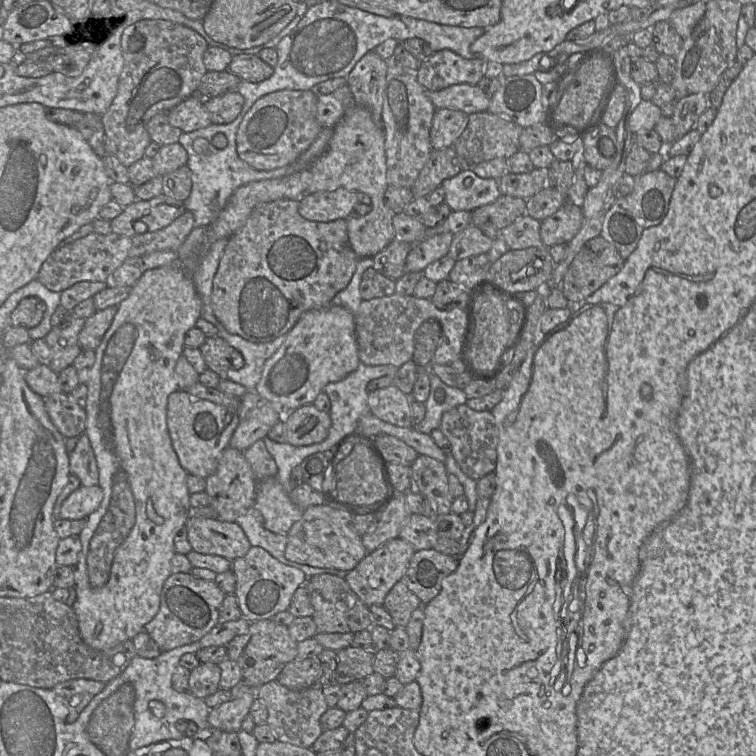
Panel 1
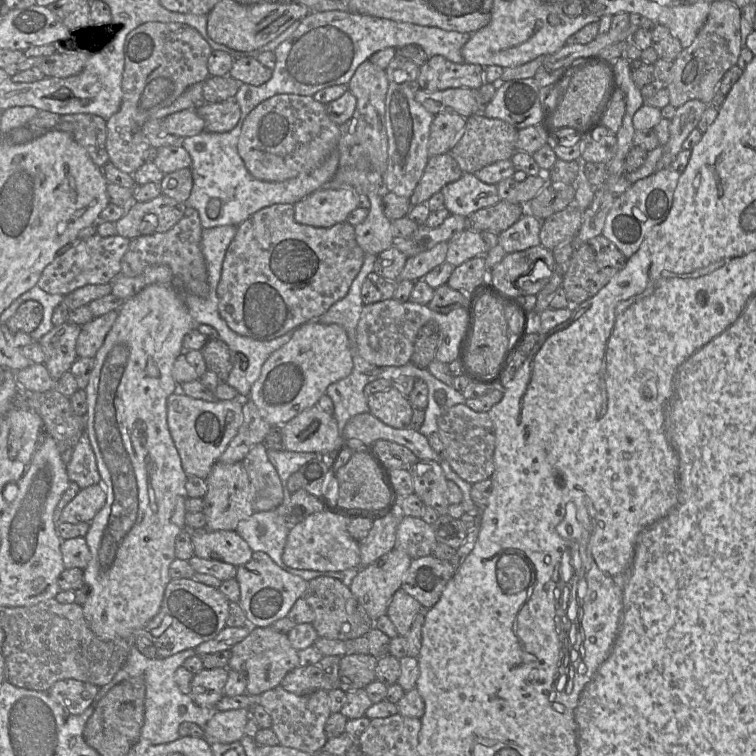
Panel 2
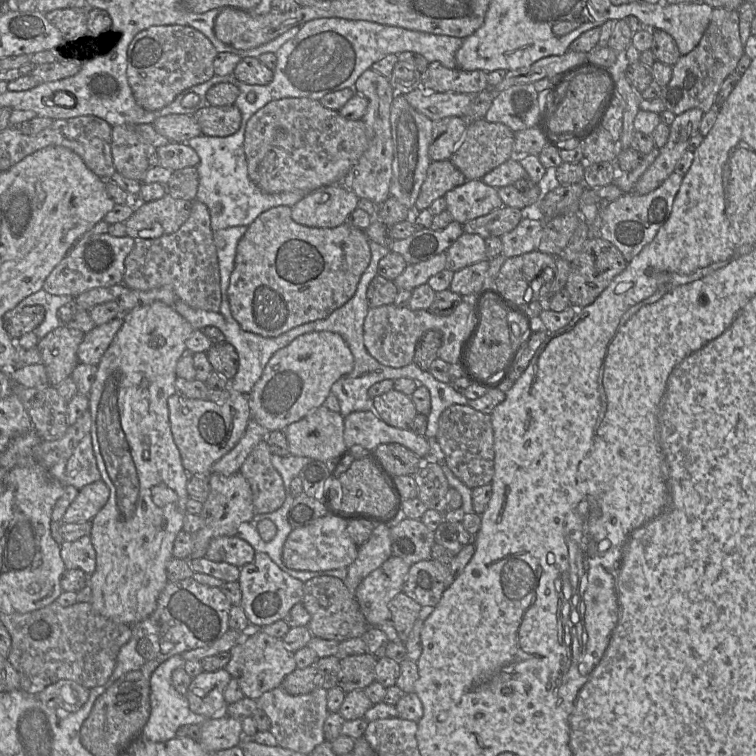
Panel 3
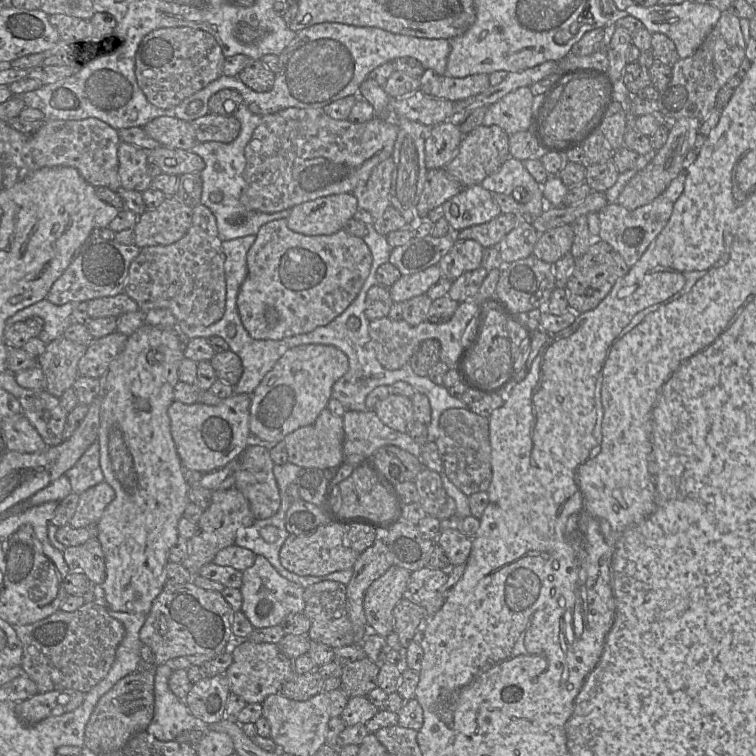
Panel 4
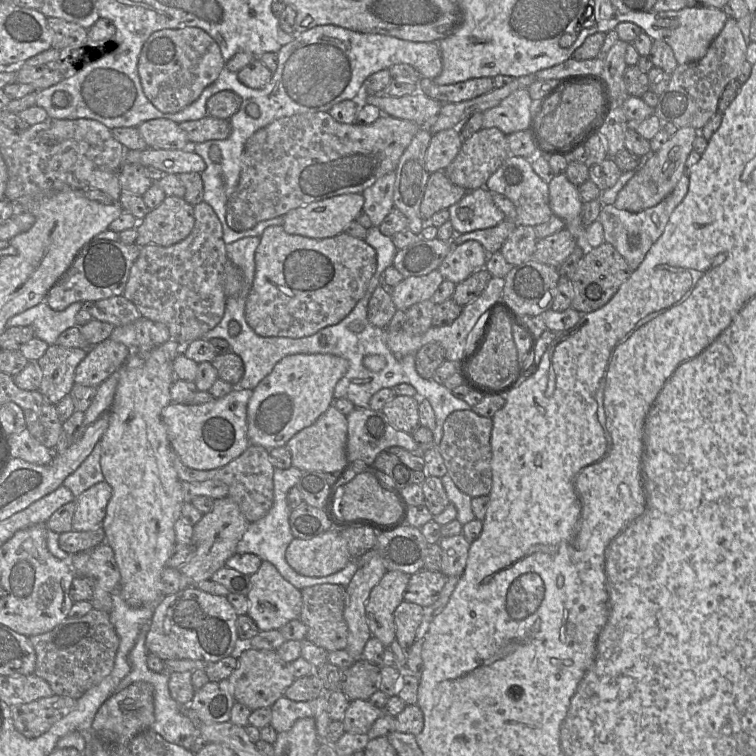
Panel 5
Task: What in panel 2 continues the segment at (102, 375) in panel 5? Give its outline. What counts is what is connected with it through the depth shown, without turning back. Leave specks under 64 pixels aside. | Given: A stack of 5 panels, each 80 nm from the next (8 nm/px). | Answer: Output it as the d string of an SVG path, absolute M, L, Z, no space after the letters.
M113 310L93 318L82 326L76 343L76 351L79 358L95 358L117 317L118 311Z

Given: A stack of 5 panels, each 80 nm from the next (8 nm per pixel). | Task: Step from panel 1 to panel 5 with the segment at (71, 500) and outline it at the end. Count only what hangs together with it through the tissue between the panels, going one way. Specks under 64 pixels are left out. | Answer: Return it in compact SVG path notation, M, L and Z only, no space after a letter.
M103 480L75 498L72 529L74 531L90 531L101 527L111 494L111 486Z

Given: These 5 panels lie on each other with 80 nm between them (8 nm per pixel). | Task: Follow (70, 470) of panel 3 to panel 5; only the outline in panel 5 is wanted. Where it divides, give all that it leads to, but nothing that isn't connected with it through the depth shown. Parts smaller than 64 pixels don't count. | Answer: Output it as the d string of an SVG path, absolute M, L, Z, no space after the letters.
M99 440L86 459L63 481L62 485L69 489L75 498L104 480L100 465L101 452L102 446Z

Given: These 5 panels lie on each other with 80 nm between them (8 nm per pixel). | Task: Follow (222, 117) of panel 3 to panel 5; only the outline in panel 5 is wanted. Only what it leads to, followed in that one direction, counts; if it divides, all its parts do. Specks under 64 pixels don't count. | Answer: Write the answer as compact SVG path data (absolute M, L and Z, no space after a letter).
M206 116L199 120L185 121L179 124L191 144L208 140L225 140L232 131L229 120Z

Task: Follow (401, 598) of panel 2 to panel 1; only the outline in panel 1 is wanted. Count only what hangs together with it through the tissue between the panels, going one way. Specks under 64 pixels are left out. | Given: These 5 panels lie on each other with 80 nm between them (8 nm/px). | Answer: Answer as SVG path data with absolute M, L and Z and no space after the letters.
M403 580L398 581L384 599L383 606L391 615L395 626L405 627L412 612L421 605L421 600Z

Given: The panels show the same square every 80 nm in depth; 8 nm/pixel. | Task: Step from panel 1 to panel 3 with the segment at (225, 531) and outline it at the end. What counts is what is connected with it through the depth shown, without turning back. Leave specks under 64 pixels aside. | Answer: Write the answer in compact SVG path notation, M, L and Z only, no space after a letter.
M234 535L211 540L204 557L213 562L228 563L241 568L251 563L254 556L253 547L238 535Z

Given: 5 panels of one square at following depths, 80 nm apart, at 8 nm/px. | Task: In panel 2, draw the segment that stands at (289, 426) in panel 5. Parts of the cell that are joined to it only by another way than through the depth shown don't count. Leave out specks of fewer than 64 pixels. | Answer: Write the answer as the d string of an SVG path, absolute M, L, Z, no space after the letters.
M309 321L293 331L290 340L273 352L262 366L249 399L271 426L283 425L302 411L317 405L327 387L353 369L351 342L343 327Z

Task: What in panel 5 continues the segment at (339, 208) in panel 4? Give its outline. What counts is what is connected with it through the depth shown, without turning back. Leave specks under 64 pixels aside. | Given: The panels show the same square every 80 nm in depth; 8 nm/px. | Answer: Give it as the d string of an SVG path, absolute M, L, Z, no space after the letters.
M362 193L334 196L290 210L283 216L282 227L288 234L316 239L330 238L344 232L347 225L363 212L363 205Z

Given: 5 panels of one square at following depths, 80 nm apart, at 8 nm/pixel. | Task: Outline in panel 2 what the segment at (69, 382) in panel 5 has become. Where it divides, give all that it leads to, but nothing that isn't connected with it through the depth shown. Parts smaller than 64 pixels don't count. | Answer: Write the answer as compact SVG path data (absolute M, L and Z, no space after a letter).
M65 322L54 326L38 343L45 355L44 365L51 378L57 382L78 358L76 343L81 326Z

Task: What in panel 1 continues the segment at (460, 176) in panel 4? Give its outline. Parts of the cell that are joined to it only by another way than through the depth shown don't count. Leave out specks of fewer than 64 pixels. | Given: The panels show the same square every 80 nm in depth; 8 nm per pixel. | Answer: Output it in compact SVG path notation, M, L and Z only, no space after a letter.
M483 111L468 115L468 121L453 144L453 148L468 167L495 158L507 159L520 150L519 136L521 127L512 120Z

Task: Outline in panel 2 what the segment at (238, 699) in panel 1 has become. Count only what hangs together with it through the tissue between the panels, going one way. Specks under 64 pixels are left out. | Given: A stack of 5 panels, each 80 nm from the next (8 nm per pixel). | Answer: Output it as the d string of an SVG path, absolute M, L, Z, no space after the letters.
M250 709L215 710L204 727L204 738L210 745L238 742L249 717Z

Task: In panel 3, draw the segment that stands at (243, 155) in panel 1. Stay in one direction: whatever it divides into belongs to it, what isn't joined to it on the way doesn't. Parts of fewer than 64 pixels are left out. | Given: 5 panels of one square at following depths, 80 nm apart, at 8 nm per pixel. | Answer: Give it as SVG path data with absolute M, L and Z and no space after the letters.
M282 98L259 109L248 120L244 136L244 152L249 178L263 192L277 194L290 191L312 192L321 187L342 184L349 170L368 149L374 131L362 119L349 120L339 112L309 98Z

